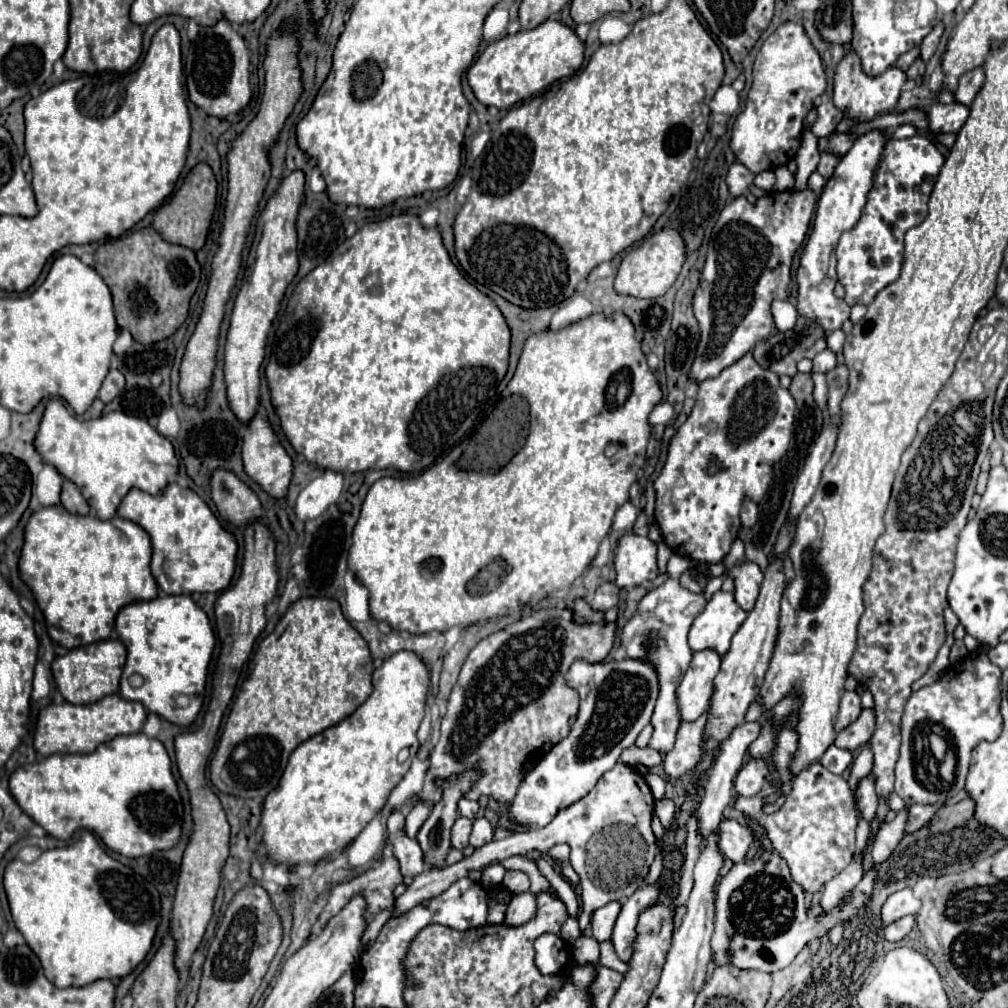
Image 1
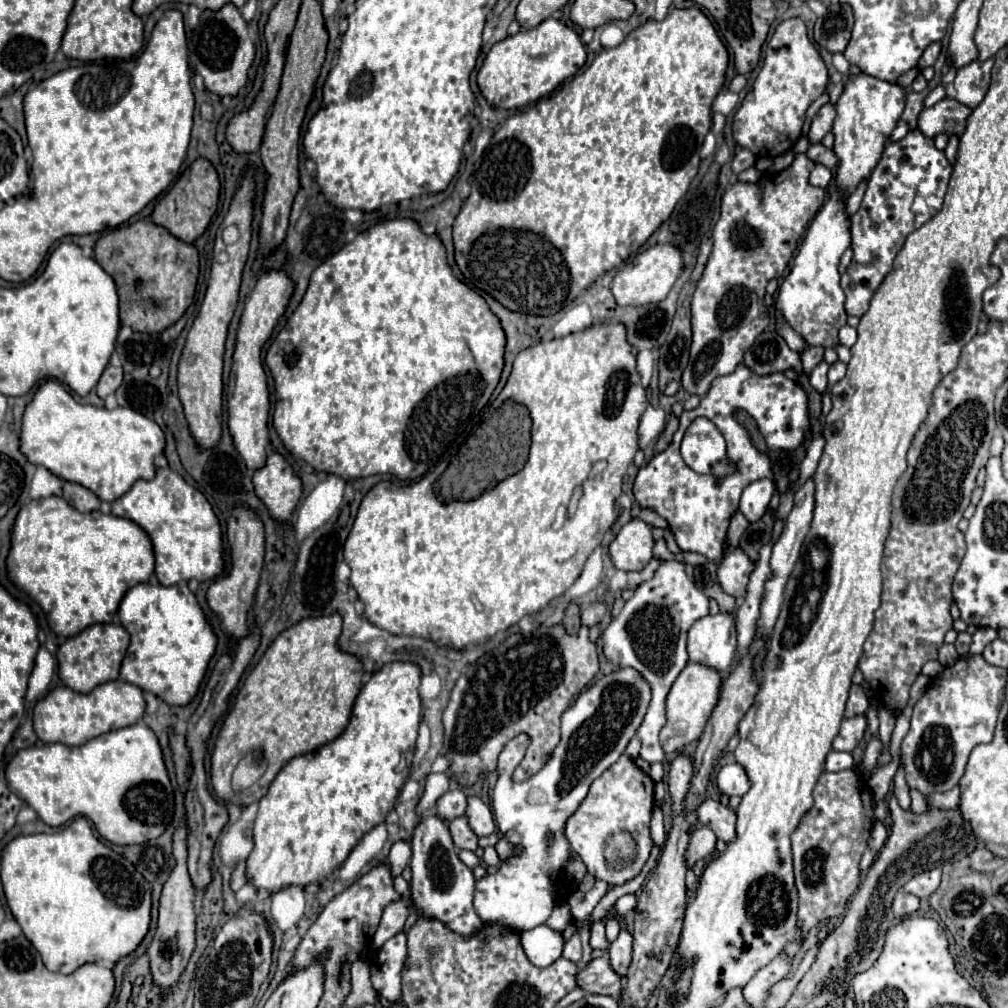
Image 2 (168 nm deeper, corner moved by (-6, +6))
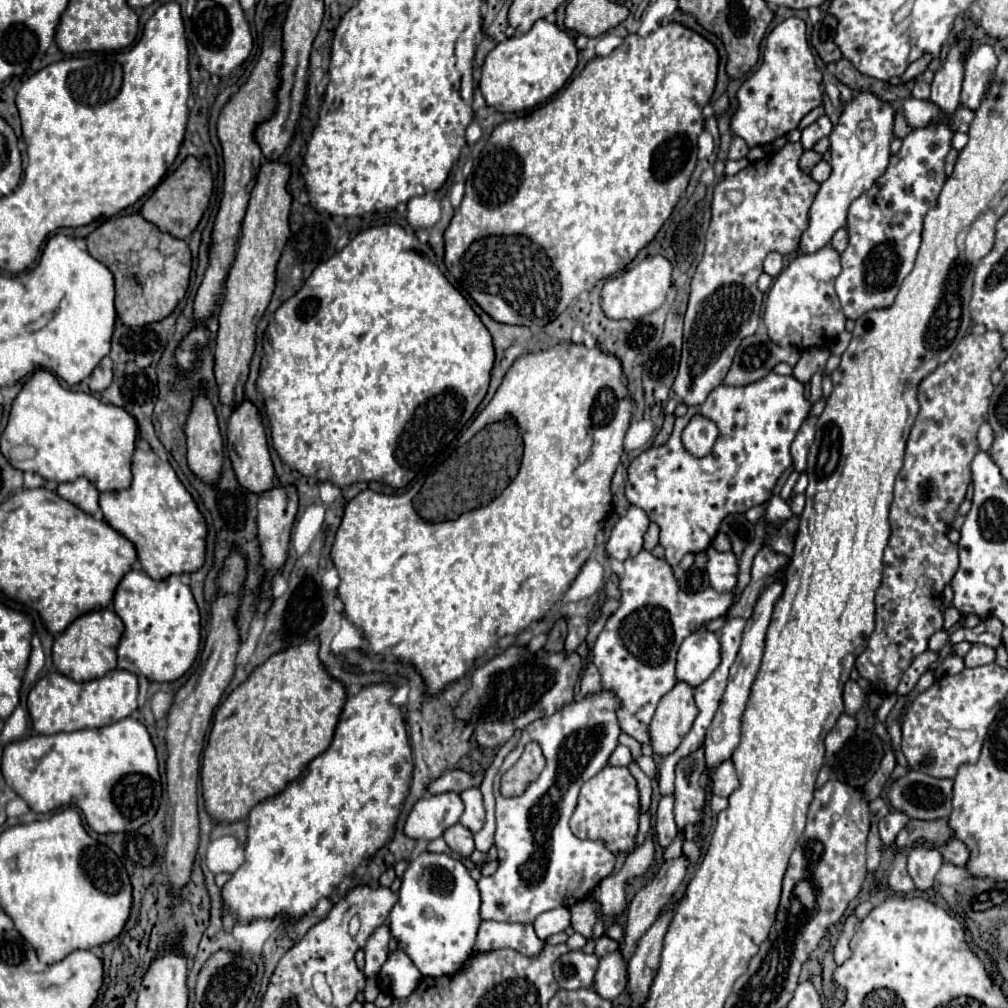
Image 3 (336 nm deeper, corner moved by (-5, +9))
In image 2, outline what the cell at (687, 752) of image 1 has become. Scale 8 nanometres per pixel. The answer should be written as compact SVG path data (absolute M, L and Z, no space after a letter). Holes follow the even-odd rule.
M677 754L671 760L671 768L669 768L669 794L673 798L673 816L681 810L691 774L693 774L691 758L687 754Z

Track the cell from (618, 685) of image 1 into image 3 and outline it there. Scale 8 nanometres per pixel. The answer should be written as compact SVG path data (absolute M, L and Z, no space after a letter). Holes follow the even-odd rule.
M602 691L600 695L588 695L584 699L576 699L570 705L566 705L562 711L538 719L530 723L524 729L522 741L516 745L516 749L506 757L502 769L494 777L494 797L496 797L496 851L498 851L498 871L488 877L478 881L480 897L482 897L482 907L480 907L480 917L482 919L492 919L492 921L506 921L506 923L534 923L534 919L550 911L554 907L572 907L574 903L582 901L584 897L590 895L590 891L614 871L616 865L616 855L604 845L604 841L588 841L588 839L578 839L568 825L568 819L576 807L578 799L578 787L582 787L590 777L600 773L600 769L606 767L610 753L618 745L618 735L620 735L620 725L616 719L616 709L618 709L618 699L610 691ZM528 741L540 743L544 749L546 757L546 767L540 773L540 777L530 783L524 795L520 797L502 797L498 787L500 787L500 777L502 773L520 759L524 745Z

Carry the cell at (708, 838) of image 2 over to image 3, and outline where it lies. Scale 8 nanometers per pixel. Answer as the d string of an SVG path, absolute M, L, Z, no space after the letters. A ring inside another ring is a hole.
M682 855L678 859L672 859L672 861L666 861L660 867L660 871L656 873L656 877L642 891L638 891L634 895L634 899L632 899L632 903L628 907L628 917L626 917L626 925L624 925L624 941L618 947L620 955L624 957L624 961L630 961L632 953L636 951L636 945L638 945L640 937L650 929L650 925L658 919L658 915L662 913L662 909L670 903L670 899L674 897L674 893L678 891L678 887L684 883L686 871L688 871L688 859L686 859L686 855Z

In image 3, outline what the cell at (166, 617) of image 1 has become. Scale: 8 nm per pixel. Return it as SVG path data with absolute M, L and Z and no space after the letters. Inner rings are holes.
M130 569L114 593L114 613L124 623L124 633L118 643L118 667L136 675L144 675L148 681L174 681L182 677L194 663L200 649L200 611L188 585L180 581L180 575L154 581L144 571Z

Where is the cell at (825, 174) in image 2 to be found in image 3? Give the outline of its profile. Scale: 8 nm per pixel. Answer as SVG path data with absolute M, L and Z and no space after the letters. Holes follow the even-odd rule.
M822 159L822 161L812 169L812 173L810 173L810 177L812 177L814 181L818 181L818 183L826 181L828 175L830 175L830 165L828 165L828 161L824 161L824 159Z

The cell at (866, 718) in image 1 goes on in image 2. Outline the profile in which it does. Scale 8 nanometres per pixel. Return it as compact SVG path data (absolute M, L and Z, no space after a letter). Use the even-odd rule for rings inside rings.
M853 716L853 718L845 718L841 722L841 730L837 734L837 738L833 740L833 748L835 750L843 750L843 752L853 752L853 748L861 742L863 734L867 728L867 716Z

